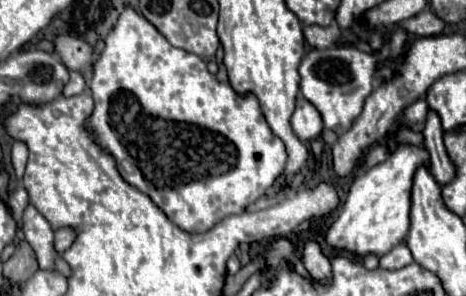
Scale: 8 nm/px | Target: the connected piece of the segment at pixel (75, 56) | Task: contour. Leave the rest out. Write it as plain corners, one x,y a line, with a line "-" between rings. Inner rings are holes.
59,35
55,39
55,53
69,69
81,71
81,73
89,71
91,61
95,59
93,47
77,37
71,37
71,35

